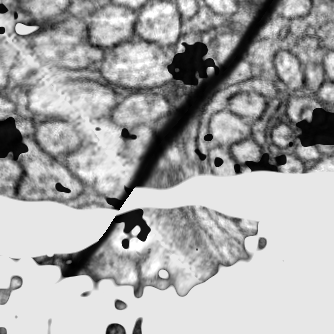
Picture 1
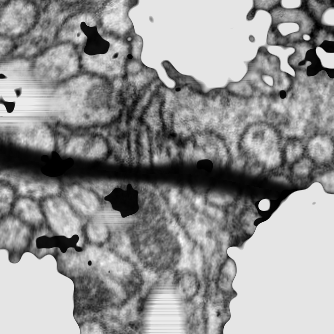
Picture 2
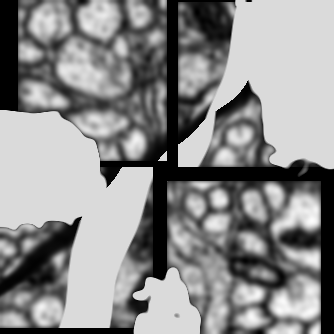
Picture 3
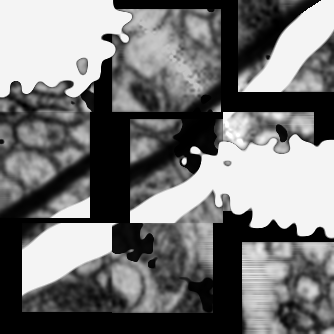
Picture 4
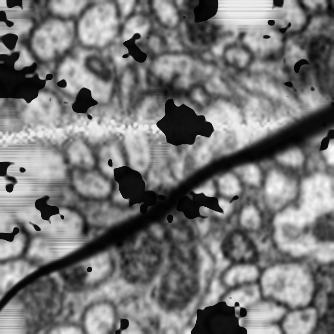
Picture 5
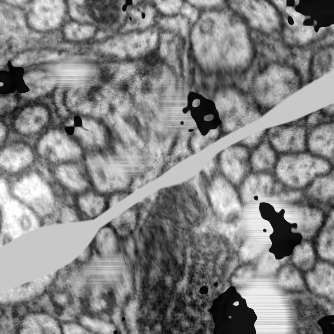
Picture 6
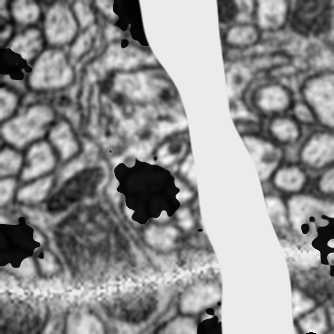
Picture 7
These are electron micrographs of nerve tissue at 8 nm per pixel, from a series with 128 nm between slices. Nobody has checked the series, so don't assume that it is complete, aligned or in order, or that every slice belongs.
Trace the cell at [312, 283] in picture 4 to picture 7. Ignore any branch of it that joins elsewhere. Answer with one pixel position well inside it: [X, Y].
[183, 216]

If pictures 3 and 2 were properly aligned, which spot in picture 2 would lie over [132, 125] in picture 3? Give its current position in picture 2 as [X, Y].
[97, 147]

